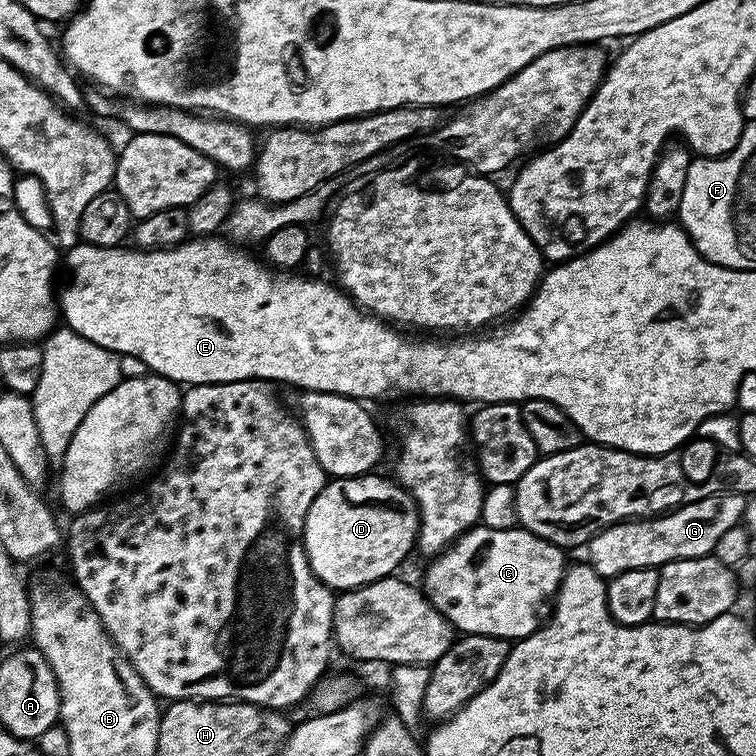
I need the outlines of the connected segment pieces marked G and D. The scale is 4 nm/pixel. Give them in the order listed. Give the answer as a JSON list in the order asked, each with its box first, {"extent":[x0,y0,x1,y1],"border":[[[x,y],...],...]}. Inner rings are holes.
[{"extent":[586,492,745,578],"border":[[[717,492],[659,516],[621,520],[588,539],[586,562],[598,575],[611,578],[626,570],[659,568],[671,560],[711,556],[718,538],[743,521],[745,503],[745,497],[739,492]]]},{"extent":[304,474,420,592],"border":[[[369,474],[367,476],[342,476],[329,479],[327,483],[325,483],[322,491],[318,494],[318,498],[314,498],[314,502],[310,502],[310,510],[306,514],[306,522],[304,523],[304,549],[306,550],[306,558],[310,562],[310,570],[314,570],[316,577],[320,579],[327,588],[339,590],[340,592],[348,592],[351,588],[361,588],[370,582],[393,575],[393,573],[397,571],[396,567],[398,567],[408,555],[413,555],[416,546],[416,536],[420,533],[420,511],[416,509],[412,495],[410,495],[401,484],[397,484],[395,479],[389,478],[387,475],[385,475],[386,477],[376,475],[377,474]]]}]

